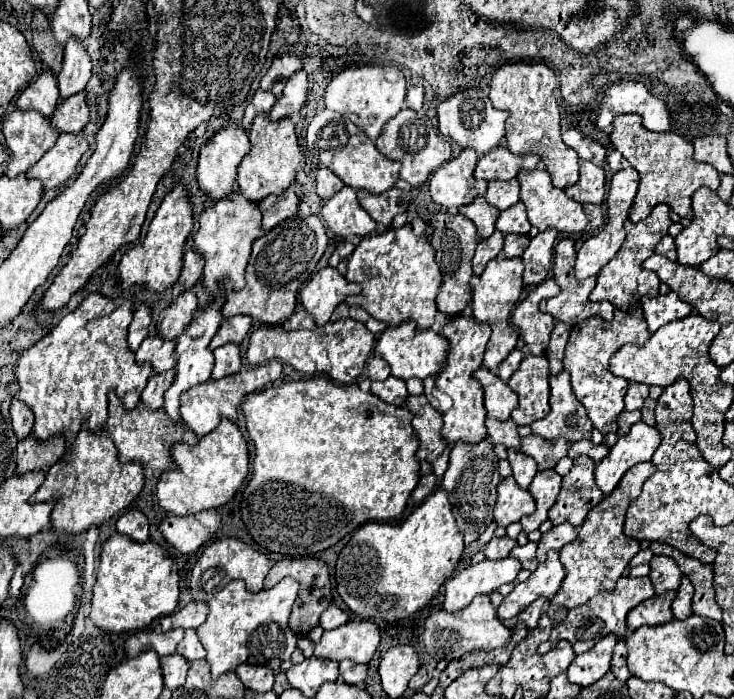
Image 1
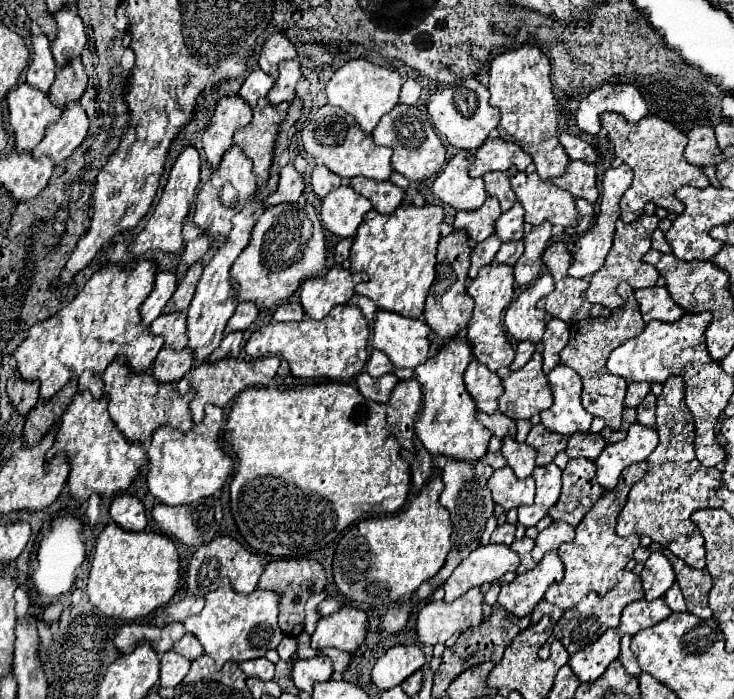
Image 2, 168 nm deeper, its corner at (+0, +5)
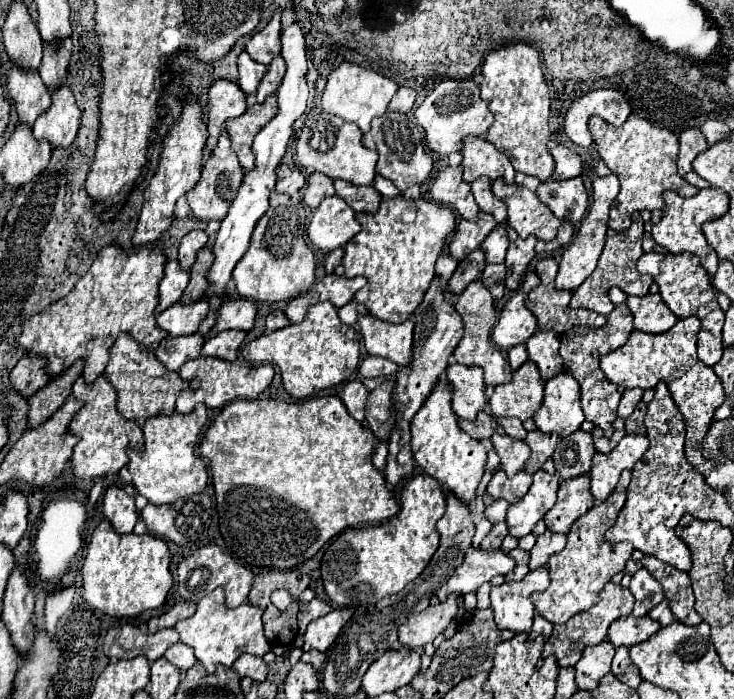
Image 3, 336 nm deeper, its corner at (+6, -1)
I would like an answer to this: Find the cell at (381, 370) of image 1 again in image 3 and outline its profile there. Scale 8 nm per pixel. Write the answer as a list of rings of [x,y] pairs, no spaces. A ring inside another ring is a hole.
[[[367,356],[363,360],[363,364],[359,366],[359,374],[365,378],[377,378],[377,376],[391,376],[397,374],[399,366],[385,360],[385,358],[375,358],[375,356]]]

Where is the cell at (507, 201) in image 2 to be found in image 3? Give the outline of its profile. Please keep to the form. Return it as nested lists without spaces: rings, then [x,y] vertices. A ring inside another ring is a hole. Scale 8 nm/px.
[[[481,176],[479,180],[475,180],[475,182],[471,184],[471,188],[473,188],[475,200],[477,200],[477,204],[479,204],[479,210],[493,214],[497,222],[503,222],[503,220],[507,218],[507,206],[501,204],[501,202],[493,196],[493,192],[491,192],[491,180],[489,180],[489,178]]]

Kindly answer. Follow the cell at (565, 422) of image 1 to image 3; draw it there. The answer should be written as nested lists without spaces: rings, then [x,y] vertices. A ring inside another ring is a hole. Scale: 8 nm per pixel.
[[[565,372],[547,380],[543,404],[533,420],[541,432],[557,436],[577,432],[585,420],[579,406],[579,384]]]

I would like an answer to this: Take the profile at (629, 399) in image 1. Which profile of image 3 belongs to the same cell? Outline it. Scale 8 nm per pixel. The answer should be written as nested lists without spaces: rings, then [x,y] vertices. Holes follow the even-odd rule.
[[[631,388],[631,390],[625,390],[623,396],[621,396],[621,402],[619,402],[619,408],[617,408],[617,414],[621,418],[627,418],[635,406],[641,402],[641,396],[643,396],[643,390],[641,388]]]

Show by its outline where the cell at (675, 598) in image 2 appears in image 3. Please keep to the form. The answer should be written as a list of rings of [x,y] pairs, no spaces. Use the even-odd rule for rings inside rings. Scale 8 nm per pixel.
[[[661,602],[661,604],[657,604],[655,608],[651,608],[649,618],[655,620],[655,622],[659,622],[661,626],[669,626],[669,624],[677,622],[677,618],[673,618],[673,612],[669,610],[669,604],[667,604],[667,602]]]

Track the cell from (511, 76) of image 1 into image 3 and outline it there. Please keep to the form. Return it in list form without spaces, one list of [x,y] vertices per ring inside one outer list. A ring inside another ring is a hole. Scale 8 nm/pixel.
[[[511,44],[493,50],[485,56],[481,68],[481,98],[489,100],[489,110],[495,120],[487,130],[487,140],[505,156],[509,156],[513,168],[523,174],[531,174],[545,182],[555,168],[549,154],[549,90],[543,80],[539,52],[529,44]]]

